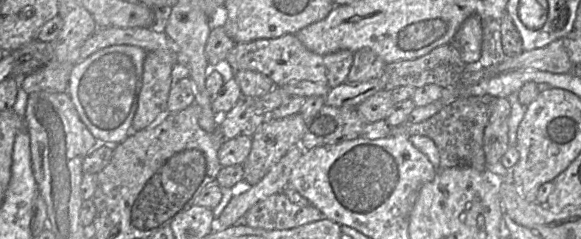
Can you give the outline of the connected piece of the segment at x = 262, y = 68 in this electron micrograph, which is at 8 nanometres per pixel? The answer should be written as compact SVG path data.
M285 34L276 38L236 43L228 52L225 60L234 71L259 72L271 79L276 86L283 86L290 82L312 81L333 88L347 82L353 58L354 53L350 50L339 50L324 55L314 53L302 44L295 34Z

